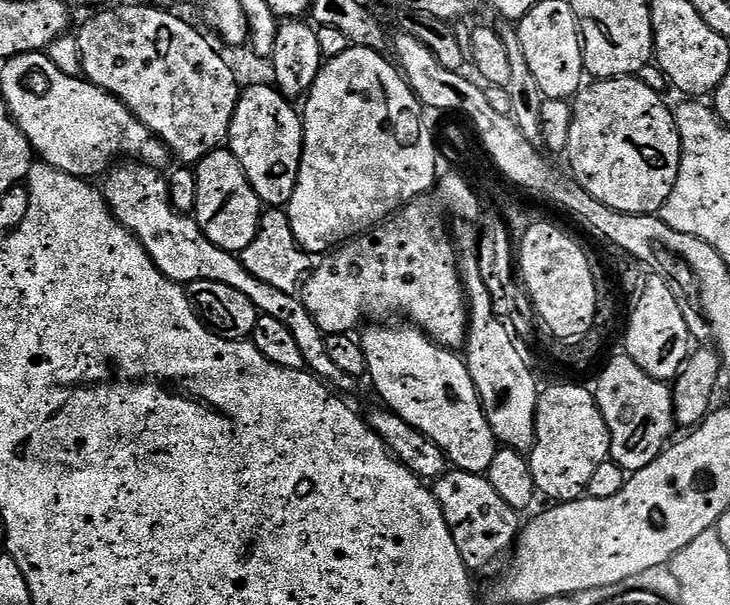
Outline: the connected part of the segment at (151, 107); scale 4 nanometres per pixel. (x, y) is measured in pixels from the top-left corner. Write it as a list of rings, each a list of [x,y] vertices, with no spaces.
[[[124,4],[121,8],[108,8],[105,12],[100,12],[97,16],[92,16],[78,31],[78,41],[80,47],[80,67],[86,79],[96,84],[104,91],[108,91],[111,95],[117,96],[129,109],[144,123],[152,132],[154,137],[163,141],[171,152],[171,155],[181,160],[184,164],[195,166],[199,164],[202,158],[206,158],[210,153],[216,151],[227,141],[228,131],[230,130],[230,122],[234,118],[234,110],[238,106],[238,98],[241,94],[241,87],[234,80],[234,73],[222,62],[217,45],[212,45],[198,29],[192,24],[187,24],[177,13],[172,10],[165,10],[155,6],[147,8],[144,4]]]

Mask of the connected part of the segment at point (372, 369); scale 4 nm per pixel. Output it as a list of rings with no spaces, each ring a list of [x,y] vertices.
[[[415,326],[404,327],[408,328],[363,329],[364,336],[361,335],[359,341],[366,354],[367,379],[372,379],[377,394],[384,399],[381,401],[403,420],[410,422],[410,426],[422,430],[426,438],[438,442],[438,446],[459,471],[487,473],[490,462],[494,462],[498,445],[490,430],[490,422],[486,422],[486,414],[480,405],[467,363],[461,357],[459,360],[456,357],[459,355],[453,349],[434,343],[421,329]]]

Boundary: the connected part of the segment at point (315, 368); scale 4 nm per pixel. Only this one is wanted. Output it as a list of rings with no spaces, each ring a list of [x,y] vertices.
[[[128,162],[124,165],[126,165],[125,168],[118,170],[116,168],[107,173],[104,181],[108,181],[102,184],[104,200],[108,203],[108,208],[116,221],[126,226],[126,230],[130,230],[134,238],[138,238],[146,254],[150,254],[154,266],[158,266],[158,270],[162,270],[166,278],[170,278],[181,286],[187,286],[199,280],[222,282],[226,286],[234,286],[234,290],[246,294],[246,298],[254,302],[257,313],[278,318],[278,322],[282,322],[282,326],[290,330],[290,334],[297,340],[302,350],[304,368],[313,376],[319,376],[321,380],[335,386],[341,393],[350,391],[355,384],[358,384],[357,377],[342,374],[342,370],[338,370],[338,365],[330,359],[324,341],[326,333],[318,327],[314,318],[310,318],[303,299],[299,295],[274,290],[274,286],[266,286],[266,282],[258,282],[258,278],[254,278],[254,274],[246,270],[239,255],[214,246],[214,242],[206,238],[206,234],[191,215],[183,216],[172,205],[172,196],[168,193],[167,175],[163,171],[139,162]]]

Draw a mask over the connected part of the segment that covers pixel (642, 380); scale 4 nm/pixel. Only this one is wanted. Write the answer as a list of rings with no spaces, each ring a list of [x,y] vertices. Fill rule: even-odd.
[[[627,354],[619,355],[601,370],[594,395],[610,434],[610,458],[631,474],[650,466],[669,443],[668,435],[674,429],[672,390],[665,381],[650,378]]]

